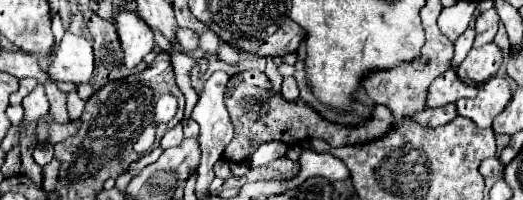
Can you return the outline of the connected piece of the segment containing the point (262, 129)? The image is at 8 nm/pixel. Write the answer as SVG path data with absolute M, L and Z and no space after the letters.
M258 69L242 71L242 73L236 73L230 77L228 89L226 89L226 109L228 109L230 121L234 125L234 137L232 137L230 145L226 147L224 159L232 161L232 163L246 161L256 151L258 145L262 145L266 141L274 141L274 139L290 143L290 145L310 141L310 139L322 139L330 147L342 147L342 145L352 145L352 143L370 143L378 137L384 137L384 133L392 131L392 127L398 123L398 121L394 121L392 113L382 105L376 105L370 121L366 121L364 125L358 125L354 129L328 123L300 99L288 103L280 95L270 97L270 83L268 83L266 75Z

